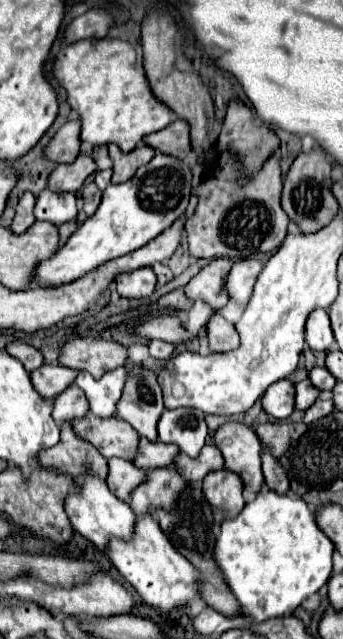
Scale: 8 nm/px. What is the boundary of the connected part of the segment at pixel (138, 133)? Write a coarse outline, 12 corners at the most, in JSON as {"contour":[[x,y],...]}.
{"contour":[[126,40],[62,46],[82,142],[130,152],[174,112]]}

